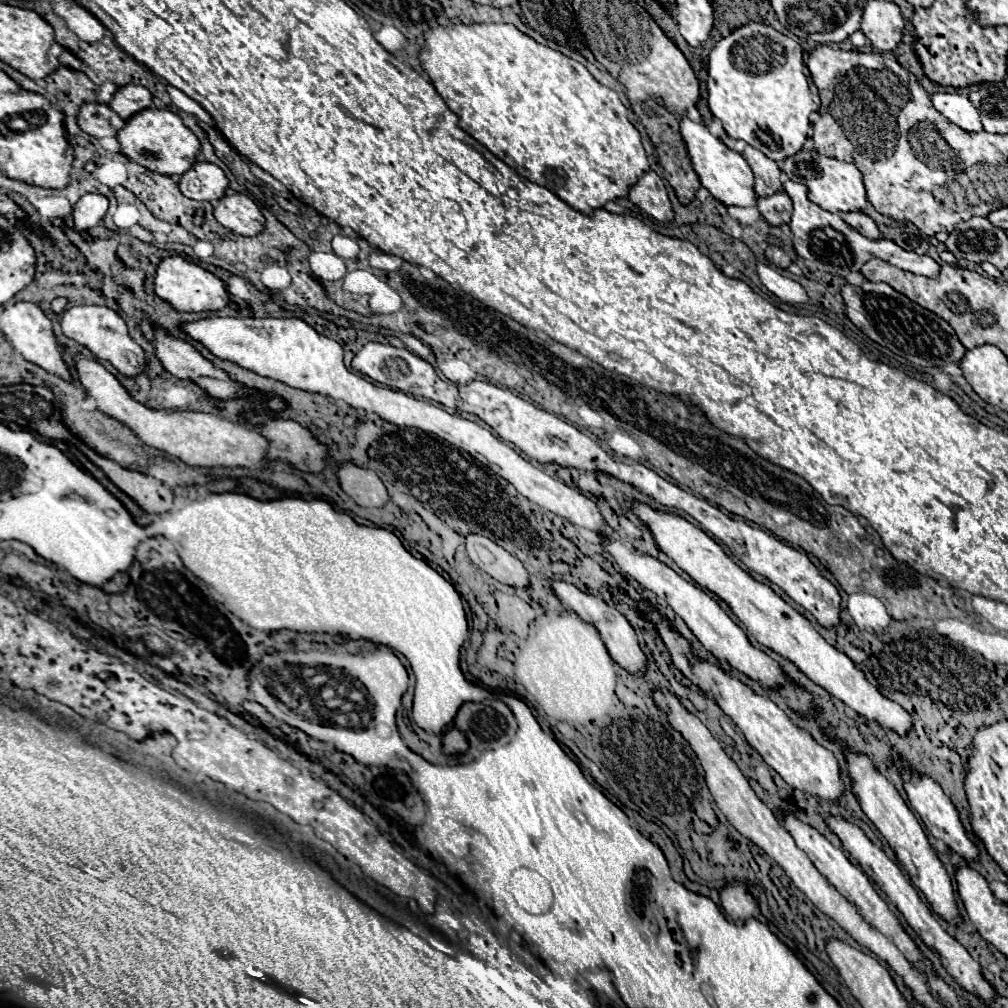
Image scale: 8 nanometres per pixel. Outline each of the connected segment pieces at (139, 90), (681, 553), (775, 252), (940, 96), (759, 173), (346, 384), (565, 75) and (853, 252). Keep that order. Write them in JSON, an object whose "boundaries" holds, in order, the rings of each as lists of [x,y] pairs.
{"boundaries":[[[[126,84],[126,86],[120,86],[114,92],[114,96],[108,102],[108,108],[114,110],[122,120],[128,120],[136,112],[140,112],[144,108],[150,108],[152,104],[154,104],[152,94],[144,86]]],[[[634,502],[636,516],[650,526],[658,546],[662,552],[666,552],[684,572],[688,572],[702,588],[714,592],[720,596],[732,612],[738,616],[738,620],[752,632],[752,636],[778,652],[780,656],[792,660],[812,682],[820,684],[826,692],[840,698],[846,706],[856,710],[858,714],[878,722],[884,728],[892,728],[898,734],[906,734],[912,728],[912,716],[896,702],[884,698],[876,686],[872,686],[866,676],[854,666],[854,662],[834,646],[830,646],[816,630],[814,626],[798,614],[792,606],[788,606],[770,586],[756,582],[748,572],[744,572],[734,560],[730,560],[722,548],[706,536],[698,526],[690,524],[682,516],[670,514],[670,512],[658,512],[642,502]]],[[[770,244],[766,248],[766,260],[772,266],[778,266],[778,268],[788,268],[790,266],[790,256],[780,246],[774,246],[774,244]]],[[[936,92],[932,96],[934,108],[946,116],[952,124],[960,126],[966,132],[982,132],[982,122],[978,110],[972,106],[968,96],[958,92]]],[[[746,146],[742,156],[756,176],[756,194],[758,196],[768,196],[768,194],[782,190],[782,172],[774,160],[766,158],[760,150],[756,150],[752,146]]],[[[212,316],[212,318],[202,318],[196,322],[184,322],[180,324],[180,330],[188,338],[204,344],[208,352],[212,352],[214,356],[236,362],[242,368],[252,370],[260,376],[280,380],[298,390],[332,396],[334,400],[346,402],[352,408],[372,410],[380,418],[396,426],[408,426],[408,428],[420,428],[424,432],[432,432],[440,436],[442,440],[450,442],[452,446],[462,448],[472,458],[488,466],[492,472],[500,474],[504,480],[514,484],[514,488],[520,494],[524,494],[528,500],[532,500],[534,504],[594,534],[608,532],[608,524],[604,522],[602,514],[598,512],[598,506],[590,498],[586,498],[584,494],[576,492],[564,482],[532,466],[512,446],[492,436],[490,430],[482,428],[480,424],[470,422],[458,414],[448,414],[442,406],[434,406],[432,402],[416,400],[400,390],[378,386],[374,382],[364,380],[362,376],[352,374],[342,362],[342,354],[344,354],[342,346],[336,340],[330,340],[318,334],[314,328],[310,328],[306,322],[298,318],[218,318],[218,316]]],[[[458,24],[458,26],[438,28],[426,36],[426,48],[422,52],[422,66],[424,66],[426,74],[430,76],[436,92],[444,98],[448,108],[458,114],[462,130],[466,130],[472,138],[476,138],[482,146],[486,146],[496,158],[500,158],[510,168],[514,168],[522,178],[536,182],[540,186],[548,186],[548,190],[552,190],[560,200],[564,200],[568,206],[572,206],[574,210],[578,210],[586,216],[592,214],[596,208],[602,208],[610,200],[626,198],[628,190],[638,182],[638,178],[650,170],[650,162],[644,152],[640,132],[628,120],[628,108],[620,102],[618,94],[614,90],[602,86],[600,82],[596,82],[592,78],[592,74],[580,62],[576,62],[576,60],[564,56],[562,52],[556,52],[544,44],[538,44],[530,36],[516,30],[512,24],[470,24],[470,26]]],[[[787,179],[784,180],[783,188],[794,202],[792,222],[789,223],[790,230],[794,234],[794,240],[792,240],[794,250],[798,256],[812,262],[818,270],[846,278],[850,272],[860,270],[872,256],[876,256],[880,260],[890,262],[896,268],[902,268],[902,270],[914,272],[914,274],[936,276],[940,272],[940,264],[936,260],[932,260],[930,256],[918,256],[916,252],[902,250],[898,244],[894,244],[892,240],[886,240],[886,238],[876,238],[876,240],[864,238],[858,230],[852,230],[852,226],[848,226],[838,214],[832,214],[832,212],[820,208],[818,204],[810,202],[808,188],[804,184]]]]}

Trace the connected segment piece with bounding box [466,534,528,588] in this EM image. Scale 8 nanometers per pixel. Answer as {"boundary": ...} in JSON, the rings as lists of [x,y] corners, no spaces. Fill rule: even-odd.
{"boundary":[[[466,534],[466,550],[470,560],[498,582],[518,588],[528,586],[528,574],[520,560],[508,554],[502,546],[496,546],[490,538],[484,538],[482,534]]]}

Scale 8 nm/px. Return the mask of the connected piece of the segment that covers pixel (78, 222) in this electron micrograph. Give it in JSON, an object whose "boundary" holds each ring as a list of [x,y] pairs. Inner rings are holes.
{"boundary":[[[84,194],[72,212],[74,218],[74,228],[78,232],[94,228],[106,214],[108,210],[108,198],[102,194]]]}

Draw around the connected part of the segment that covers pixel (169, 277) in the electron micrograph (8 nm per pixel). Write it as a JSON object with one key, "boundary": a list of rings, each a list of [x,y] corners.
{"boundary":[[[168,256],[160,262],[158,270],[156,270],[156,278],[154,278],[154,284],[156,284],[156,294],[170,302],[176,310],[180,312],[204,312],[204,310],[220,310],[228,304],[230,300],[230,294],[224,286],[224,282],[214,276],[212,272],[204,270],[202,266],[194,264],[194,262],[186,262],[184,258],[180,256]]]}

